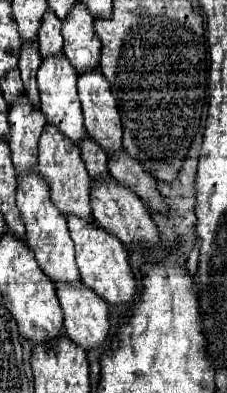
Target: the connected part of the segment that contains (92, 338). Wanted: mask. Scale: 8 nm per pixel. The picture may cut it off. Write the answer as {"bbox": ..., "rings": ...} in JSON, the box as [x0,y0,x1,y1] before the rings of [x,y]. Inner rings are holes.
{"bbox":[56,283,110,349],"rings":[[[82,283],[56,285],[56,295],[64,311],[64,333],[86,349],[100,345],[110,331],[106,301]]]}

